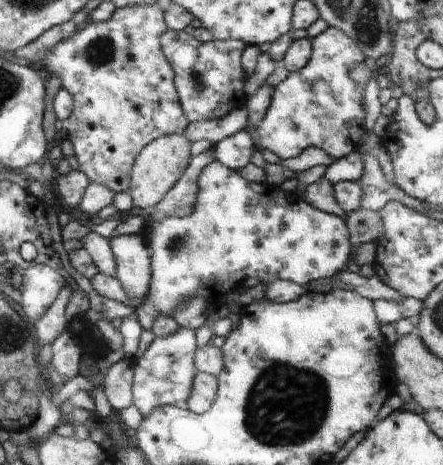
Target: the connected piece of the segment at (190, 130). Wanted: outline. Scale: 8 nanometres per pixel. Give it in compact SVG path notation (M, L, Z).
M243 106L232 110L228 116L219 120L190 122L190 126L186 128L186 132L183 135L193 143L200 140L209 140L217 144L222 139L235 135L240 130L247 128L247 117L247 107Z

